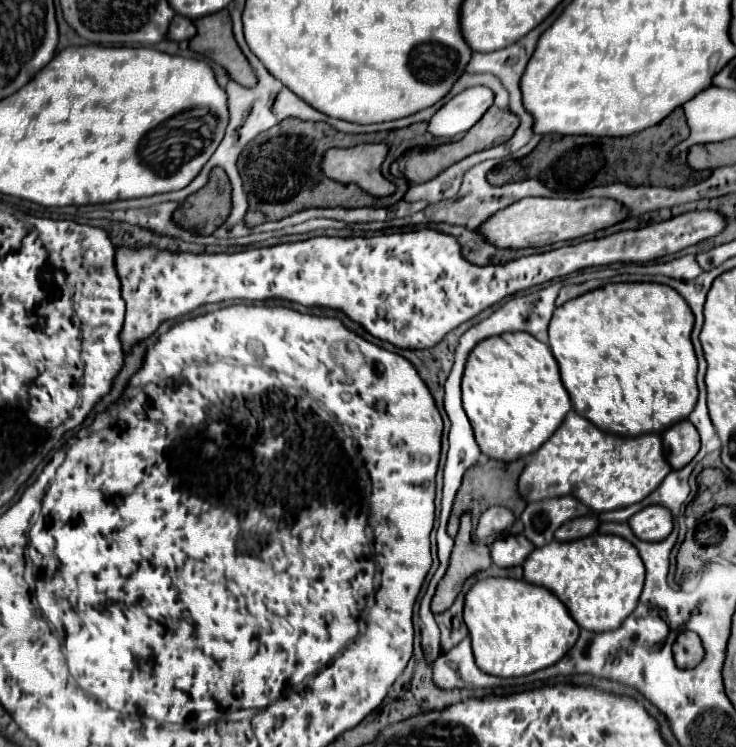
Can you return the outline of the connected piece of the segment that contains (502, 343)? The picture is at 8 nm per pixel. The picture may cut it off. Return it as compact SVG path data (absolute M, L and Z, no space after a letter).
M530 333L494 335L472 349L462 377L462 403L480 451L506 463L532 455L572 409L550 347Z

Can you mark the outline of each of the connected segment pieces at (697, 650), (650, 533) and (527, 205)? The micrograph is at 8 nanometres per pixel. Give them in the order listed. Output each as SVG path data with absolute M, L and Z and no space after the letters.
M682 631L674 641L674 659L680 669L694 669L704 659L704 649L698 635L692 631Z
M650 505L630 517L628 525L642 541L662 541L672 531L672 515L662 505Z
M526 197L502 211L496 211L478 231L486 237L486 243L494 243L498 249L528 249L528 247L544 247L558 241L572 241L576 237L584 237L598 229L610 227L626 217L626 209L602 197L590 199L544 199L544 197Z

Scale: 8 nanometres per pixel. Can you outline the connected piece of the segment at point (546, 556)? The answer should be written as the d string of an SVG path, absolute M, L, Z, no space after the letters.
M592 533L586 539L570 541L570 543L548 543L546 547L538 547L532 551L532 555L524 561L524 581L530 585L544 587L552 591L570 611L574 621L588 631L604 633L614 631L622 625L622 621L636 609L636 603L642 593L644 585L644 563L632 543L618 535L602 535Z

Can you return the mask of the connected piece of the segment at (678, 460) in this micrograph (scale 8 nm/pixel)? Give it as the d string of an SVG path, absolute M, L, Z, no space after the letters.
M680 421L662 433L662 443L668 449L668 463L672 469L688 465L700 449L700 437L690 421Z

